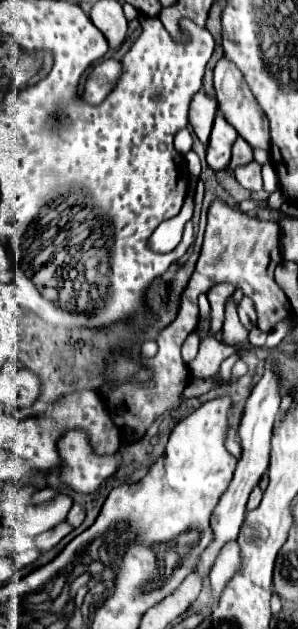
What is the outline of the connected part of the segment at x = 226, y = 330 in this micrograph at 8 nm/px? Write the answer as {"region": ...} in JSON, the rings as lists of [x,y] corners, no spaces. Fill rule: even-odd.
{"region":[[[232,299],[226,301],[226,321],[224,321],[224,327],[222,327],[222,335],[224,335],[224,341],[228,345],[230,343],[242,343],[242,341],[248,339],[248,329],[240,323],[236,307],[232,305]]]}

